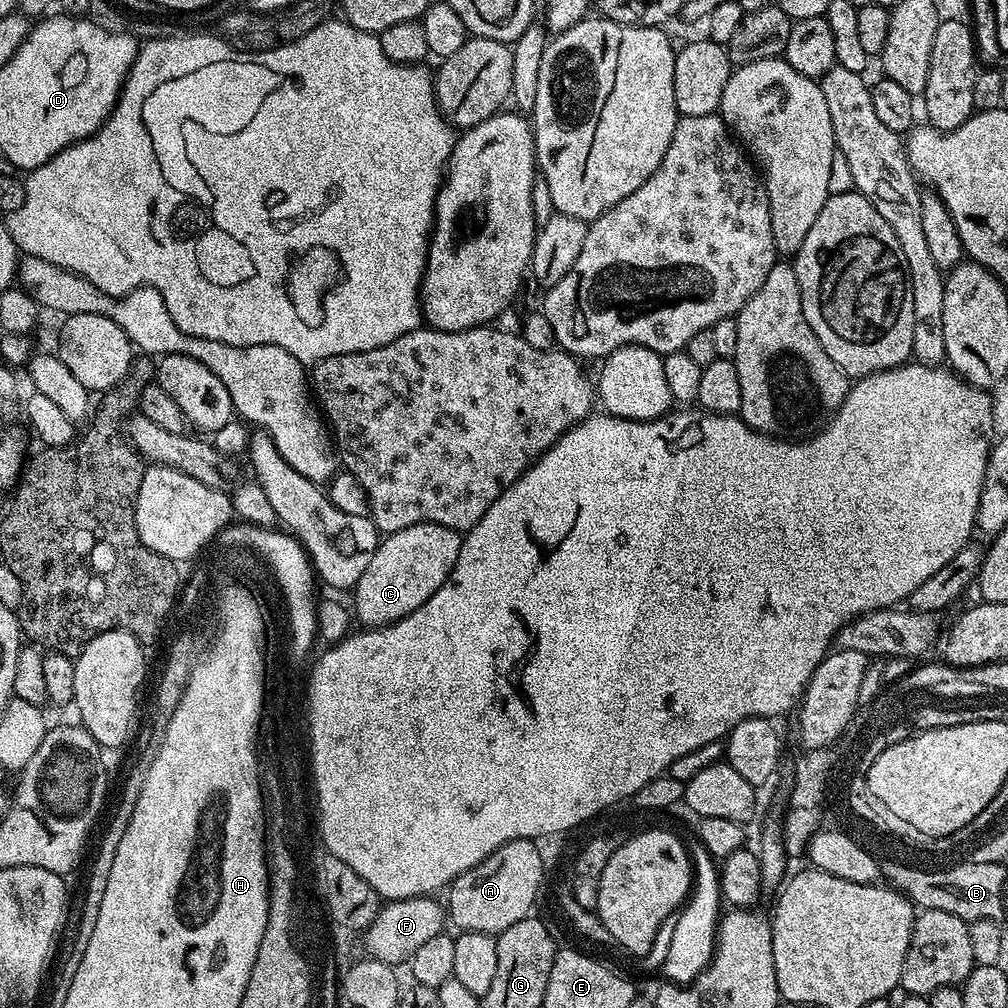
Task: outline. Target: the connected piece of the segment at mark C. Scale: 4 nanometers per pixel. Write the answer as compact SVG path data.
M415 524L406 526L406 530L387 533L381 539L384 541L373 552L371 549L362 570L362 578L358 578L356 583L354 589L354 595L356 595L355 619L359 623L361 620L361 625L364 626L385 628L387 624L398 622L402 618L406 618L406 614L418 610L418 606L422 606L422 602L426 602L426 598L435 594L438 586L442 586L442 582L446 582L450 570L454 570L454 562L458 562L461 539L461 533L457 529L447 528L441 524Z

